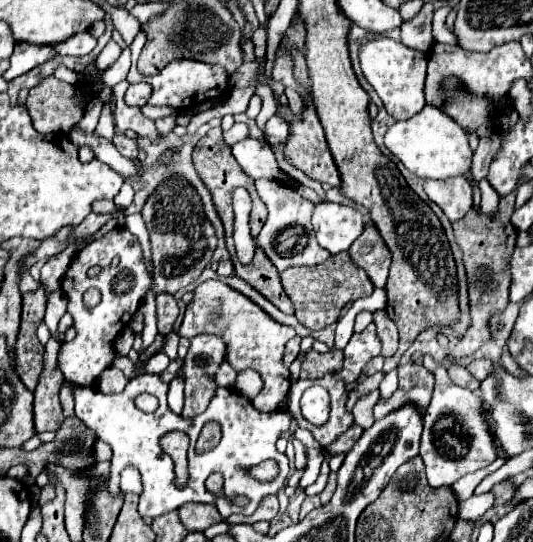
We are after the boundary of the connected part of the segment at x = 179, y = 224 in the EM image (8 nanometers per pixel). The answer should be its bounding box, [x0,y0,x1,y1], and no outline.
[141,177,217,295]

